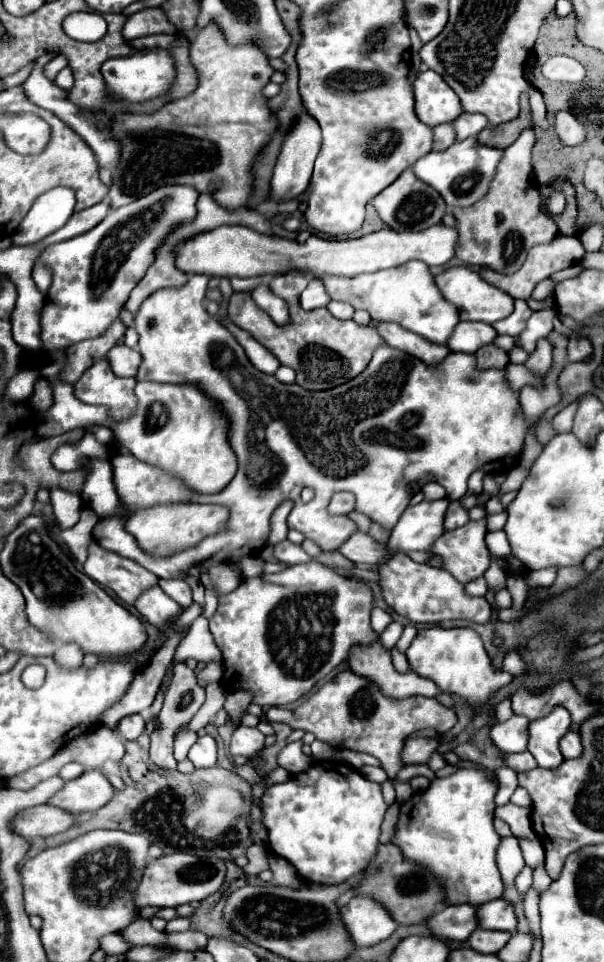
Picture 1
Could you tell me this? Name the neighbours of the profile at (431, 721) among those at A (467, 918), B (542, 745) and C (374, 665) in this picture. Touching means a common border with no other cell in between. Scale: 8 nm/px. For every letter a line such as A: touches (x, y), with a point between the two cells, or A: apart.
A: apart
B: apart
C: touches (383, 691)

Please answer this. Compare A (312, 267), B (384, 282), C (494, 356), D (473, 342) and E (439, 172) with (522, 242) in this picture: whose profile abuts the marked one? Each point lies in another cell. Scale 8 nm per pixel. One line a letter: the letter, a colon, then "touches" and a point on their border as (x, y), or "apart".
A: touches (458, 240)
B: apart
C: apart
D: apart
E: touches (488, 188)

